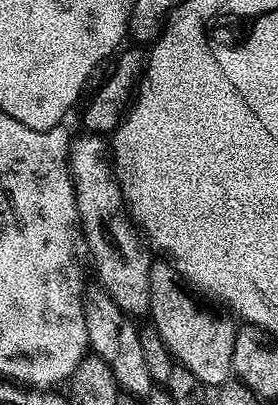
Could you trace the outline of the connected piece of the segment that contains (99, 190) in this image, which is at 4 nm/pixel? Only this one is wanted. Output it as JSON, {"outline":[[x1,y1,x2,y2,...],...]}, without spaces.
{"outline":[[91,133,81,134,81,139,73,138,68,153,68,167,72,171,72,183,76,187,76,208,80,214,79,228,82,232,86,251,92,254,96,262,96,275,100,278,103,294,114,301,114,305,128,317,149,314,150,305,150,273,154,262,153,256,148,256,149,248,140,247,142,236,132,221,128,208,124,206,124,198,120,187,116,184,116,177,112,169,109,156,106,154,106,143,99,135]]}

